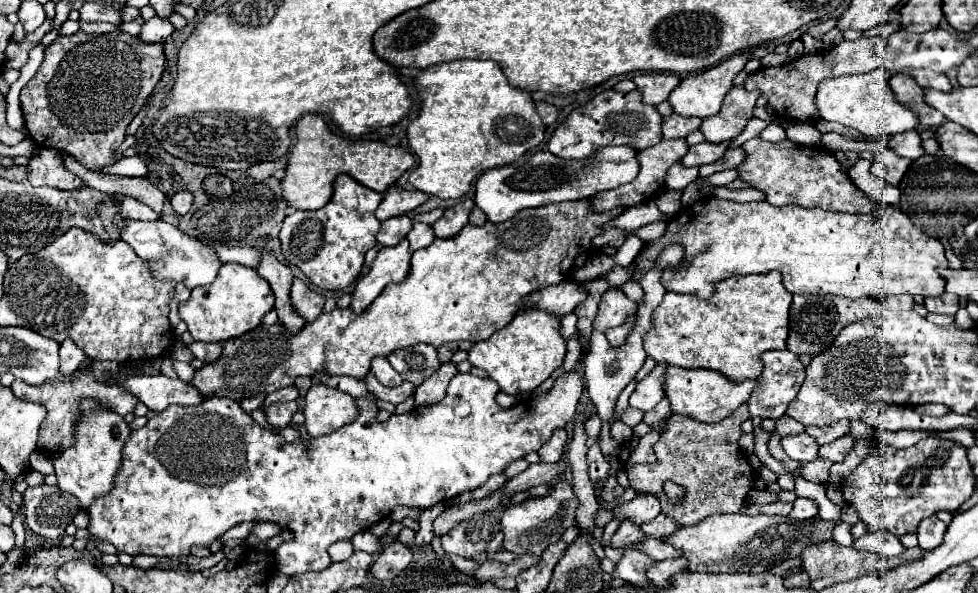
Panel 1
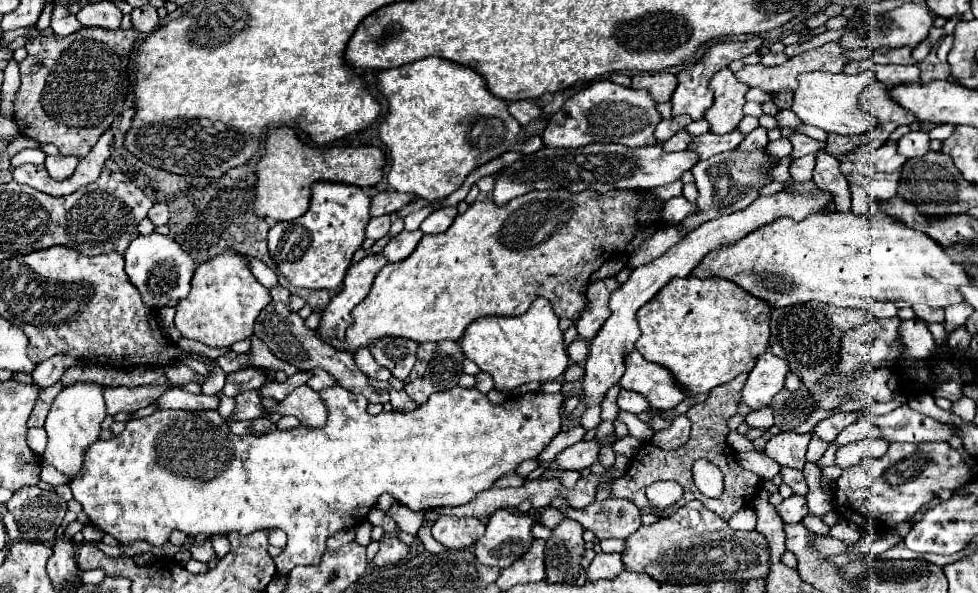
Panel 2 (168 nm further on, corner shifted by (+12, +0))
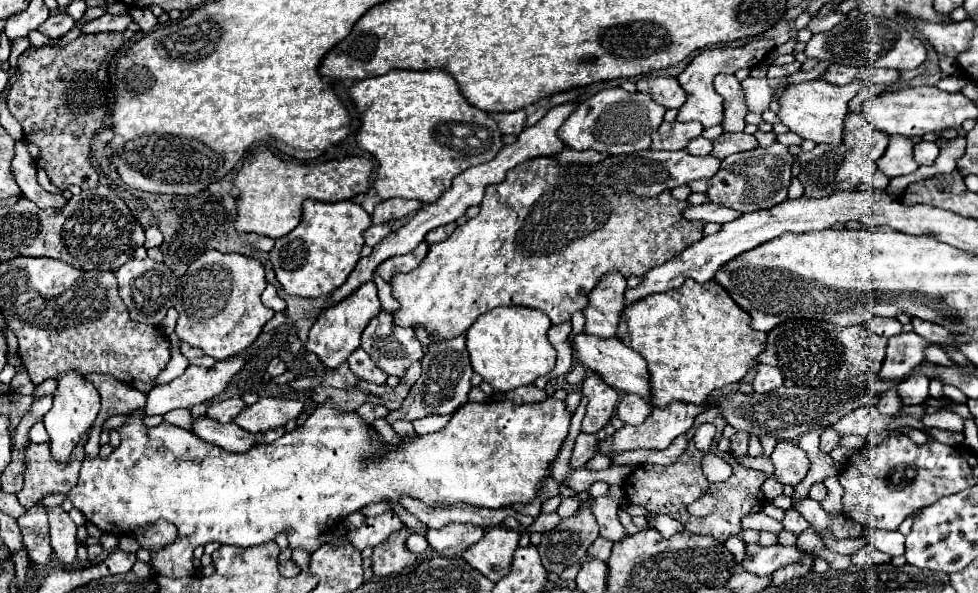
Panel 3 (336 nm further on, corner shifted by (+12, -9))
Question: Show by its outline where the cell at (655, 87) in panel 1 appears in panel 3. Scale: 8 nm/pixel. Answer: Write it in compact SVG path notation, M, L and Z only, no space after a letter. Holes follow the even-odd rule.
M671 76L641 78L637 82L637 90L651 94L651 98L665 108L681 108L687 100L687 94L679 86L677 78L671 78Z

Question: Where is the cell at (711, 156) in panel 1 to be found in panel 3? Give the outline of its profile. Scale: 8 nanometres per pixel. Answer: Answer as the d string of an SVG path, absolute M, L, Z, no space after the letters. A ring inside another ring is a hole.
M739 132L739 134L723 134L721 138L713 140L713 156L715 158L727 158L731 154L737 154L737 152L745 152L745 150L753 150L757 148L759 142L755 136L749 136L745 132Z

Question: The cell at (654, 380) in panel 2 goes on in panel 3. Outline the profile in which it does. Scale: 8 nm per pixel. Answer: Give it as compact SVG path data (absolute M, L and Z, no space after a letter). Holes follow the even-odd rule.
M581 332L581 334L575 334L575 338L573 338L573 350L575 350L579 364L583 364L591 372L599 374L609 386L623 390L623 392L639 394L643 400L649 400L649 372L645 366L645 358L641 354L637 354L633 348L629 348L627 344L623 344L619 338L603 340L599 336Z

